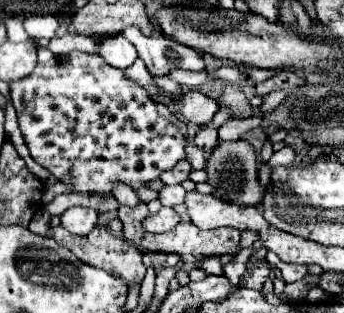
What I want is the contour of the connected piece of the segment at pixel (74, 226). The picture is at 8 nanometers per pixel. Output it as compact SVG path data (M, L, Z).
M71 207L61 215L61 225L75 235L87 235L97 225L97 213L87 207Z

